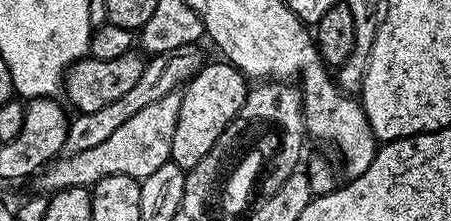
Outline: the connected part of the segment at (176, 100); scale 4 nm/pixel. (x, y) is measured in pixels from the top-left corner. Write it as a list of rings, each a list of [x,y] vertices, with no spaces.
[[[182,92],[164,94],[160,102],[152,102],[144,106],[144,110],[132,114],[128,122],[111,134],[100,146],[92,146],[92,150],[80,150],[71,156],[63,155],[46,165],[37,173],[37,191],[42,194],[61,192],[64,188],[90,188],[100,178],[108,178],[112,174],[124,174],[128,178],[141,182],[155,173],[160,166],[171,161],[172,138],[176,134],[176,122],[180,118],[180,102]]]

